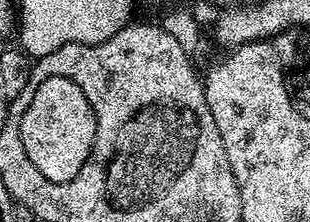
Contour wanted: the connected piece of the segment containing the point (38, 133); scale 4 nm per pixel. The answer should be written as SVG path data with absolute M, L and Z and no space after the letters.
M62 76L45 79L36 88L31 104L20 119L20 138L23 149L37 170L55 183L73 182L89 158L97 134L97 123L92 102L74 80Z

